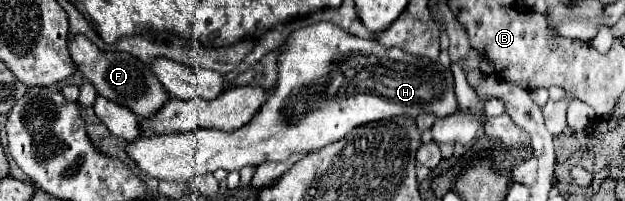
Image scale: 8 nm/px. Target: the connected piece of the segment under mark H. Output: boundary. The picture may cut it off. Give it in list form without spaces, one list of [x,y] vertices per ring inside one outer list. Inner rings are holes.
[[[315,23],[301,27],[287,37],[285,49],[277,61],[277,85],[261,111],[237,131],[219,129],[195,129],[191,133],[171,133],[171,135],[143,135],[127,143],[127,155],[137,163],[137,167],[165,181],[191,183],[195,177],[213,173],[217,169],[239,171],[245,165],[259,165],[265,161],[287,161],[299,153],[319,151],[339,139],[343,139],[351,129],[397,115],[417,117],[423,111],[431,111],[439,117],[447,117],[457,109],[457,97],[453,91],[453,73],[443,69],[439,63],[429,59],[407,55],[405,51],[391,47],[385,49],[375,39],[361,39],[333,23]]]

